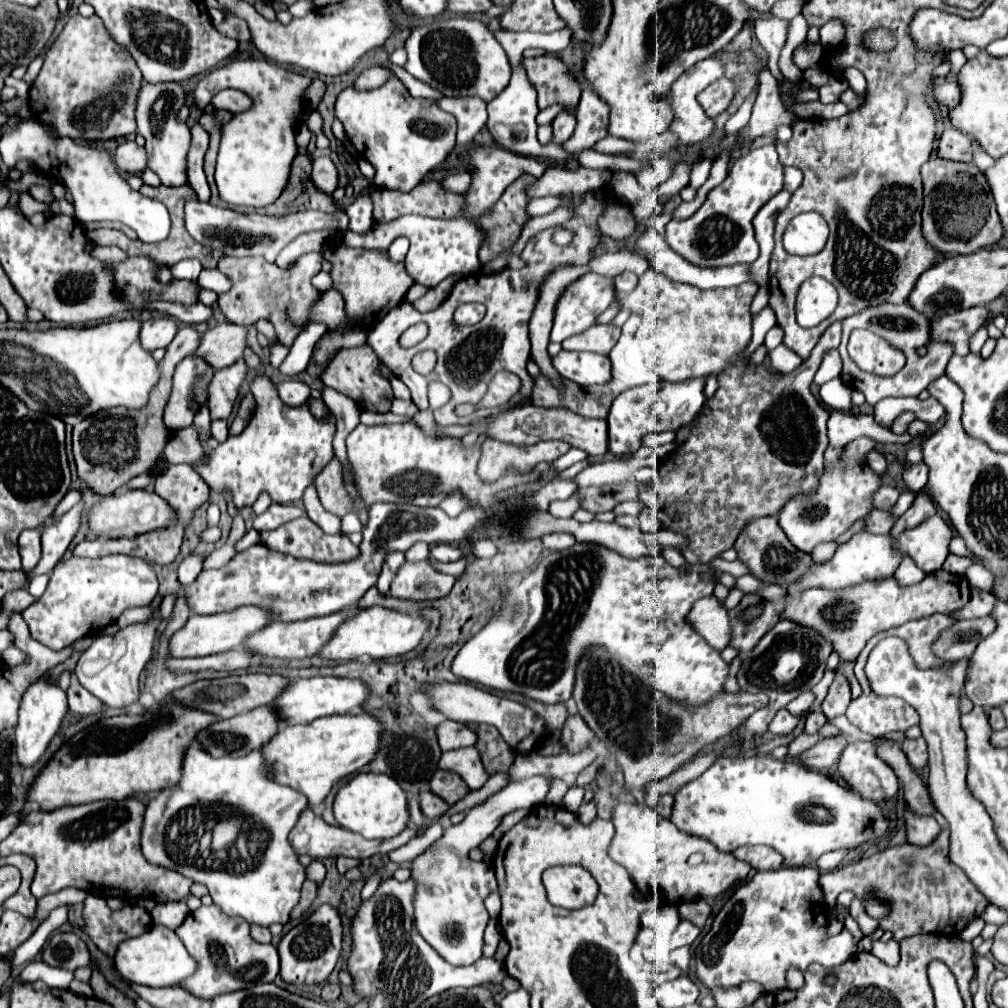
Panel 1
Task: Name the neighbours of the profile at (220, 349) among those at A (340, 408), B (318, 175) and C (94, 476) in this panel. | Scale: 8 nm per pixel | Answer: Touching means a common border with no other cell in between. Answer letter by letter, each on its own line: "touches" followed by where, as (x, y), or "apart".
A: apart
B: apart
C: touches (198, 342)

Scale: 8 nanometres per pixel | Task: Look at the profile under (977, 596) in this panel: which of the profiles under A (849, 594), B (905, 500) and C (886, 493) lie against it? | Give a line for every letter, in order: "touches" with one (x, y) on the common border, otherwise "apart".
A: touches (964, 605)
B: apart
C: apart

